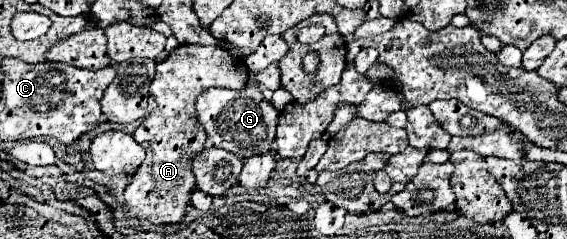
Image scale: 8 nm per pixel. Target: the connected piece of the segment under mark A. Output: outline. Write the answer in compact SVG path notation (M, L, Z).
M180 45L174 49L162 63L156 65L156 75L150 83L150 95L156 99L156 111L152 111L142 125L134 131L134 139L146 145L146 159L136 169L132 183L124 191L126 211L130 217L138 219L150 219L152 223L178 223L182 221L186 207L190 205L190 191L196 187L190 159L196 155L196 151L204 149L206 133L202 125L196 121L194 111L194 99L208 87L228 87L228 89L240 89L246 83L246 65L238 59L228 55L222 47L200 47L200 45Z

